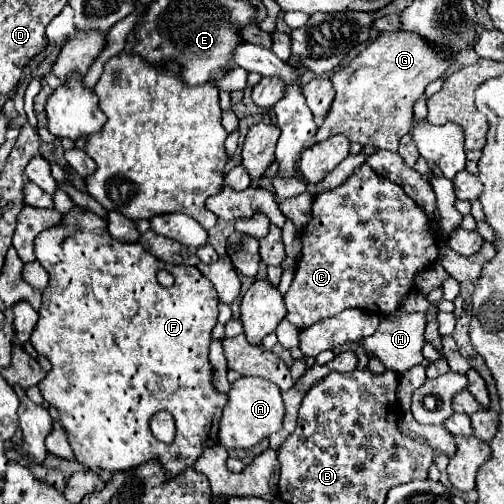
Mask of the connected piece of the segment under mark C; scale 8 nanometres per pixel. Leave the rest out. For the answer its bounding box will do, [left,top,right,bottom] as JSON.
[285,162,437,330]

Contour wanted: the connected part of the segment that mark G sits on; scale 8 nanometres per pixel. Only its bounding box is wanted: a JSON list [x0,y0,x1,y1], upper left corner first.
[315,30,455,152]

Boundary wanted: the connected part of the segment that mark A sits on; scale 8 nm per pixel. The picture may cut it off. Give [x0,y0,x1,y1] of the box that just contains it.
[219,378,283,448]

